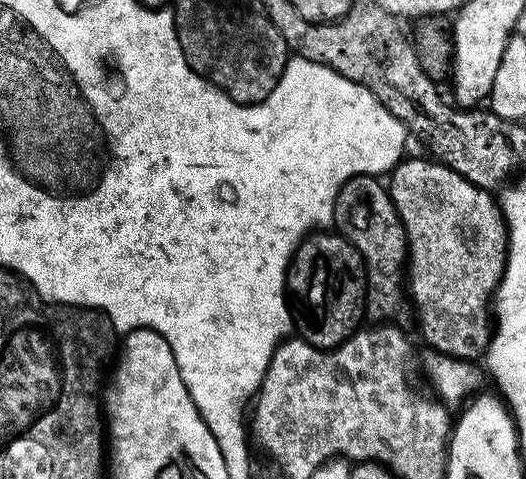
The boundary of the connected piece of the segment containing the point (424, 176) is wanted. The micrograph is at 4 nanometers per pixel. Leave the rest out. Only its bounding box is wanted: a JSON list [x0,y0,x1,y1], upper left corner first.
[389,160,507,360]

